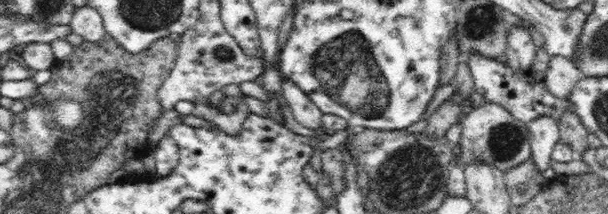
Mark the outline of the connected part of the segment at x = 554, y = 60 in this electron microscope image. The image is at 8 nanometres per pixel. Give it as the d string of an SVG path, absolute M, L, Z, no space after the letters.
M551 56L544 74L548 91L558 99L566 99L583 77L583 73L564 56Z

